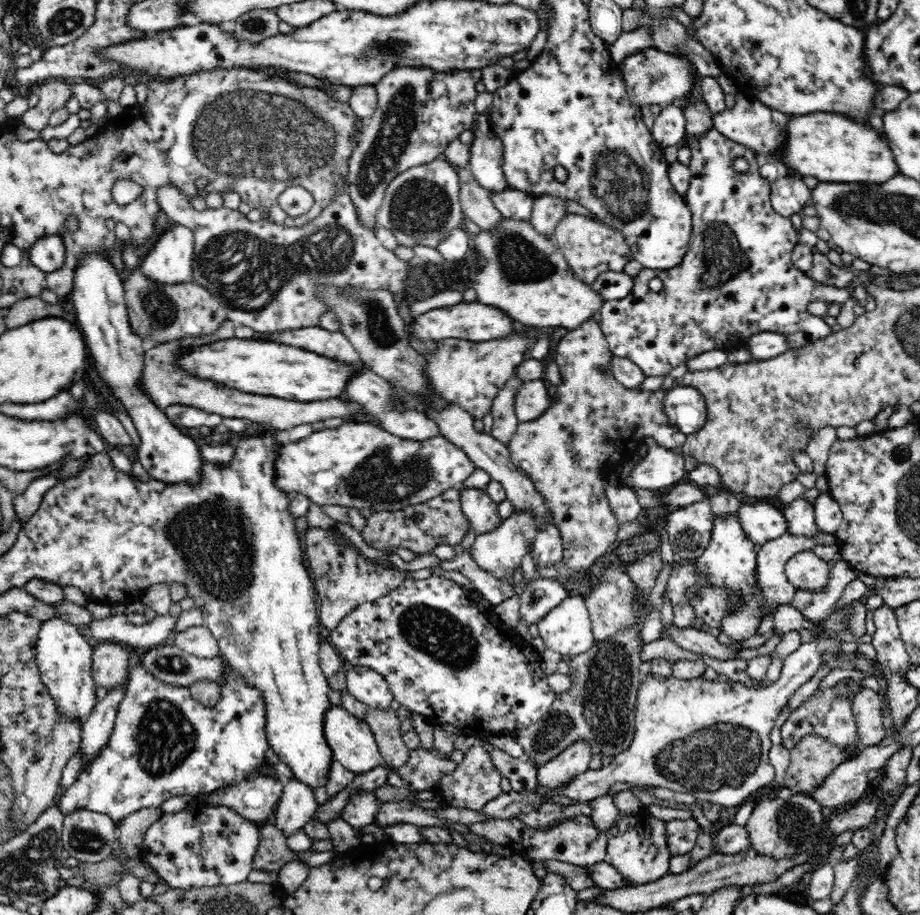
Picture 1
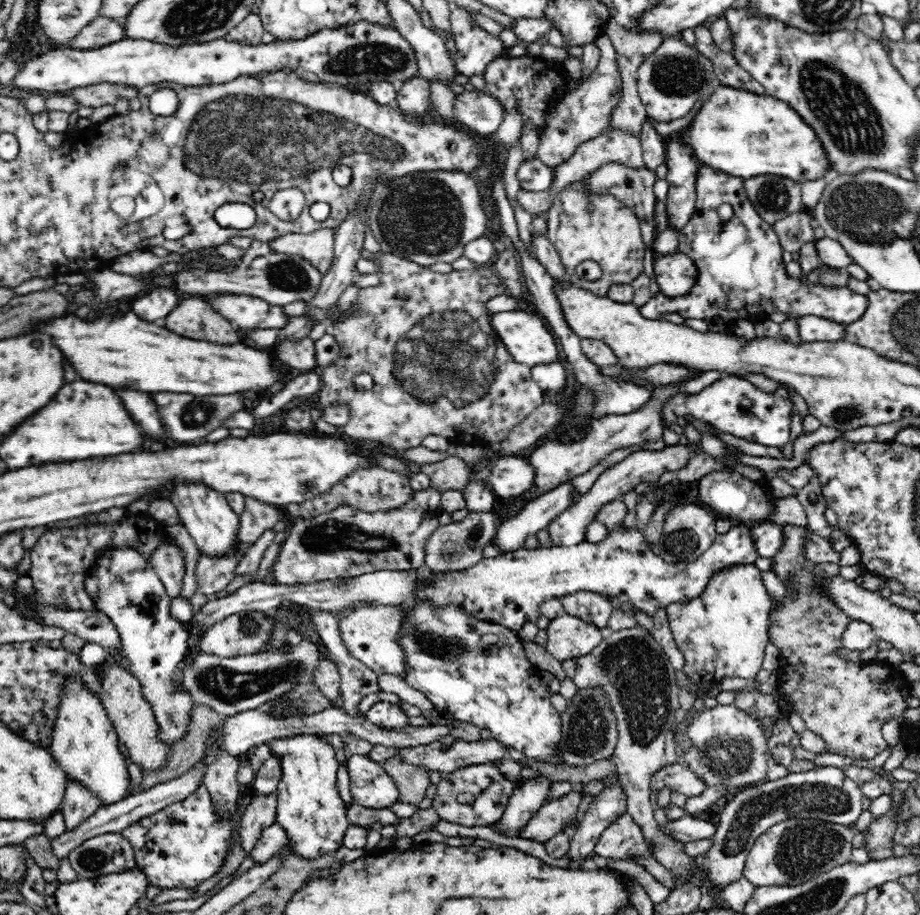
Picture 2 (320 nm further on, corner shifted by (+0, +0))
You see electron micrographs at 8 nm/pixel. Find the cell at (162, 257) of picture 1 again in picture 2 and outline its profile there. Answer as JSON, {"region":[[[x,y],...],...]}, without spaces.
{"region":[[[156,287],[141,298],[135,298],[132,310],[148,322],[160,324],[179,305],[182,295],[170,287]]]}

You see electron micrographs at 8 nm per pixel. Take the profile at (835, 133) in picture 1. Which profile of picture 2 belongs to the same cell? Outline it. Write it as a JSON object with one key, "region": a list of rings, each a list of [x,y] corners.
{"region":[[[720,83],[702,102],[690,124],[678,132],[668,134],[665,140],[667,146],[670,141],[678,141],[686,149],[690,149],[698,166],[708,166],[743,179],[770,173],[801,182],[827,178],[828,159],[814,130],[802,121],[802,117],[788,103],[766,93],[759,95]]]}

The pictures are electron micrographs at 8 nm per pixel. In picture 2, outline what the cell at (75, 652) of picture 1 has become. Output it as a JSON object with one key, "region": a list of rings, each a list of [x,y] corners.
{"region":[[[80,682],[66,684],[61,705],[57,712],[51,745],[48,750],[70,781],[82,783],[82,787],[100,799],[100,806],[109,805],[130,795],[132,784],[125,756],[120,751],[117,730],[114,728],[101,699],[90,693]]]}

